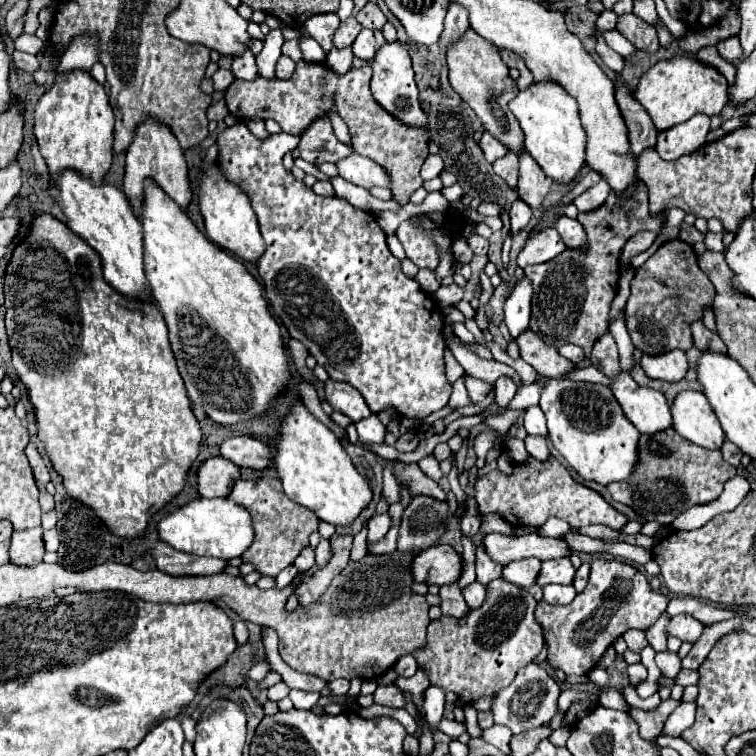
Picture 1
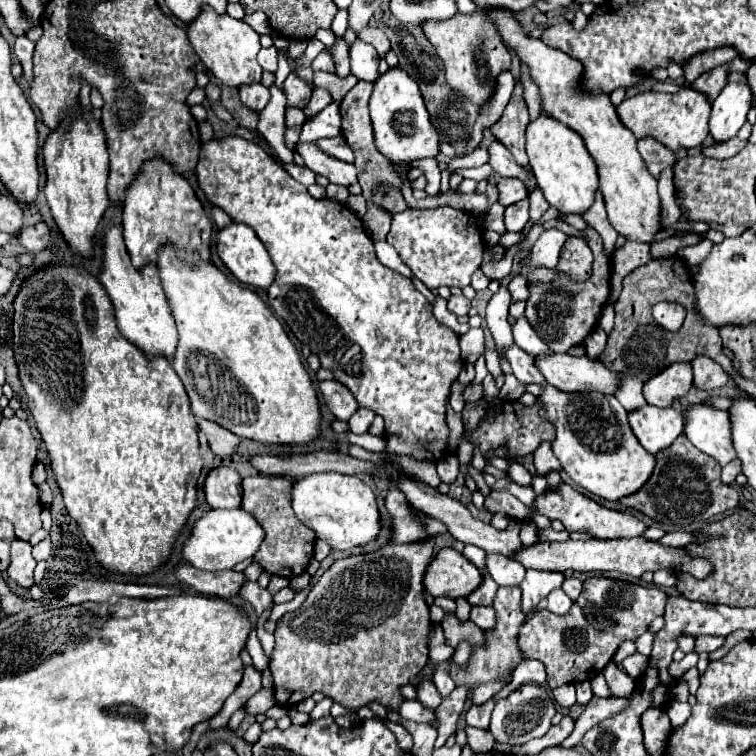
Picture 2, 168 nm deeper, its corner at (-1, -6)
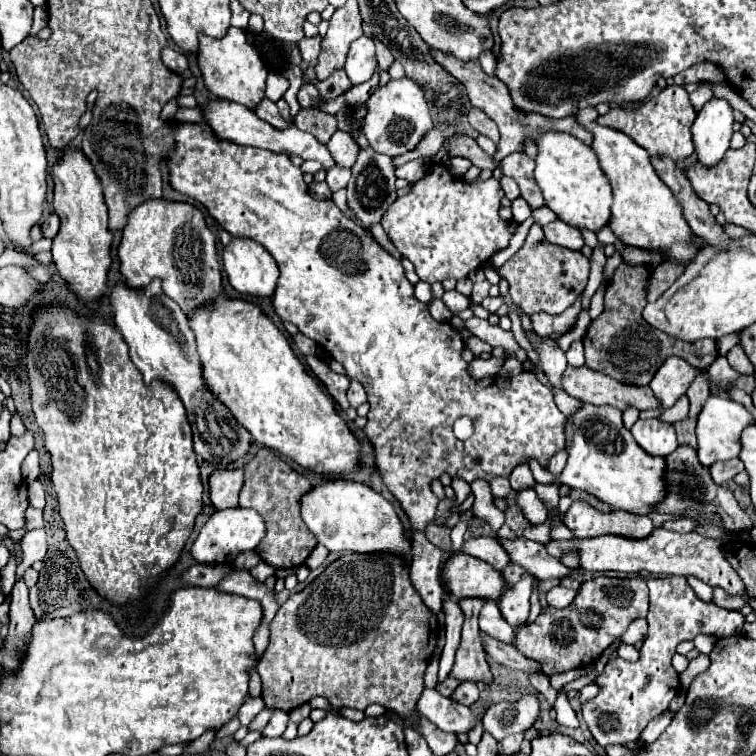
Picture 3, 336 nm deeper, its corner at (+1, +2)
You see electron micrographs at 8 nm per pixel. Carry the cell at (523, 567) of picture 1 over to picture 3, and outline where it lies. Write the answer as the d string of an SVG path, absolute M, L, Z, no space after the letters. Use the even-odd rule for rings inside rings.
M479 536L479 538L467 540L463 544L463 550L465 550L465 554L471 554L483 562L489 562L499 572L511 562L505 548L495 538L489 538L489 536Z

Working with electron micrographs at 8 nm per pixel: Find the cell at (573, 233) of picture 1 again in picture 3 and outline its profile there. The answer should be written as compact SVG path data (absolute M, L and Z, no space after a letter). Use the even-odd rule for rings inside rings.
M533 224L523 248L499 268L499 274L509 282L511 300L519 304L525 314L531 316L541 310L549 314L561 314L587 286L589 258L577 250L565 250L563 246L545 242L541 226Z

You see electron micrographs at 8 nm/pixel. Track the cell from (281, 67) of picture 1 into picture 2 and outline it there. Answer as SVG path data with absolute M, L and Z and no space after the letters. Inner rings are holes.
M289 74L289 78L285 80L285 94L287 94L287 106L293 108L305 108L305 104L309 102L313 92L313 84L299 78L297 74Z

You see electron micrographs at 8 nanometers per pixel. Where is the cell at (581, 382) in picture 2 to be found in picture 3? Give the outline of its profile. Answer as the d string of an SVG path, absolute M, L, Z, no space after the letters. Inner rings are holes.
M567 366L561 384L569 396L597 406L611 404L619 410L627 406L637 406L639 410L659 406L649 386L629 386L597 370L589 370L589 366Z

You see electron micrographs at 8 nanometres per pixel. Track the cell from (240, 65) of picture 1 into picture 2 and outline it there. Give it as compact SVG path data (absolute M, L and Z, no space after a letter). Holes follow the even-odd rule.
M251 84L251 86L239 88L239 98L241 98L241 104L251 112L261 112L269 104L271 94L263 84Z

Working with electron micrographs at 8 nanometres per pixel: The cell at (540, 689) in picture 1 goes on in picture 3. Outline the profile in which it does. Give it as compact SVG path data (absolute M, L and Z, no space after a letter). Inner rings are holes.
M523 694L515 702L501 700L493 706L483 716L483 728L497 740L501 742L509 734L519 734L525 732L527 728L533 728L535 722L539 720L539 698L535 694Z

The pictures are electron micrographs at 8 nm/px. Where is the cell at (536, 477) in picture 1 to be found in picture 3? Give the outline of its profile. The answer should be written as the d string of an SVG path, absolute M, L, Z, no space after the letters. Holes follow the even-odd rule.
M575 500L563 516L563 524L575 538L595 538L603 534L621 534L629 538L645 538L653 530L653 522L647 516L629 514L623 510L601 512L585 500Z

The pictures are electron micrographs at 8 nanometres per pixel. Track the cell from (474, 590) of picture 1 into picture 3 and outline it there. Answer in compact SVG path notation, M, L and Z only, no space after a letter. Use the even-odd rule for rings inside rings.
M485 602L485 606L481 608L481 614L479 614L479 628L505 644L515 642L513 628L509 626L509 622L505 622L505 618L501 618L501 610L499 610L497 602Z

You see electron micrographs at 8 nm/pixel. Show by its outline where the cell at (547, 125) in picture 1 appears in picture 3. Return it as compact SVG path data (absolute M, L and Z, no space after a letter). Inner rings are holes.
M557 130L537 134L535 144L535 182L543 192L545 204L557 214L557 218L575 228L589 228L597 232L601 226L605 226L611 216L611 186L591 146Z

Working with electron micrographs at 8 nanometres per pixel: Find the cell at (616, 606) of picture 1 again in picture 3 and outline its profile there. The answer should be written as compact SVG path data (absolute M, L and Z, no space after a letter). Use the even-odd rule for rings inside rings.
M599 576L579 586L573 606L565 610L543 608L537 620L517 632L517 650L541 664L549 676L567 672L571 668L585 668L593 664L615 638L619 638L635 618L647 616L649 598L647 582L643 578L607 578Z

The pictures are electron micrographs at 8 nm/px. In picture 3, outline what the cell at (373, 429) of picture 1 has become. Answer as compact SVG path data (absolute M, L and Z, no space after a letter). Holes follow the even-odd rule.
M351 382L349 390L347 390L347 398L349 398L351 408L359 408L361 404L367 402L367 394L365 394L365 390L363 390L363 386L359 382Z

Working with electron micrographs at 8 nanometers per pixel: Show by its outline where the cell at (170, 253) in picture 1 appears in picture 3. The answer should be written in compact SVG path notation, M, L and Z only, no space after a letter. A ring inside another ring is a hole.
M219 294L209 306L189 310L189 328L197 340L197 354L201 358L203 382L211 394L223 402L241 426L249 430L257 444L271 448L273 452L291 458L305 470L319 474L341 476L353 472L359 462L359 446L355 434L347 428L347 422L335 412L333 400L321 390L319 382L309 376L299 356L293 352L287 336L269 320L263 310L241 298Z

